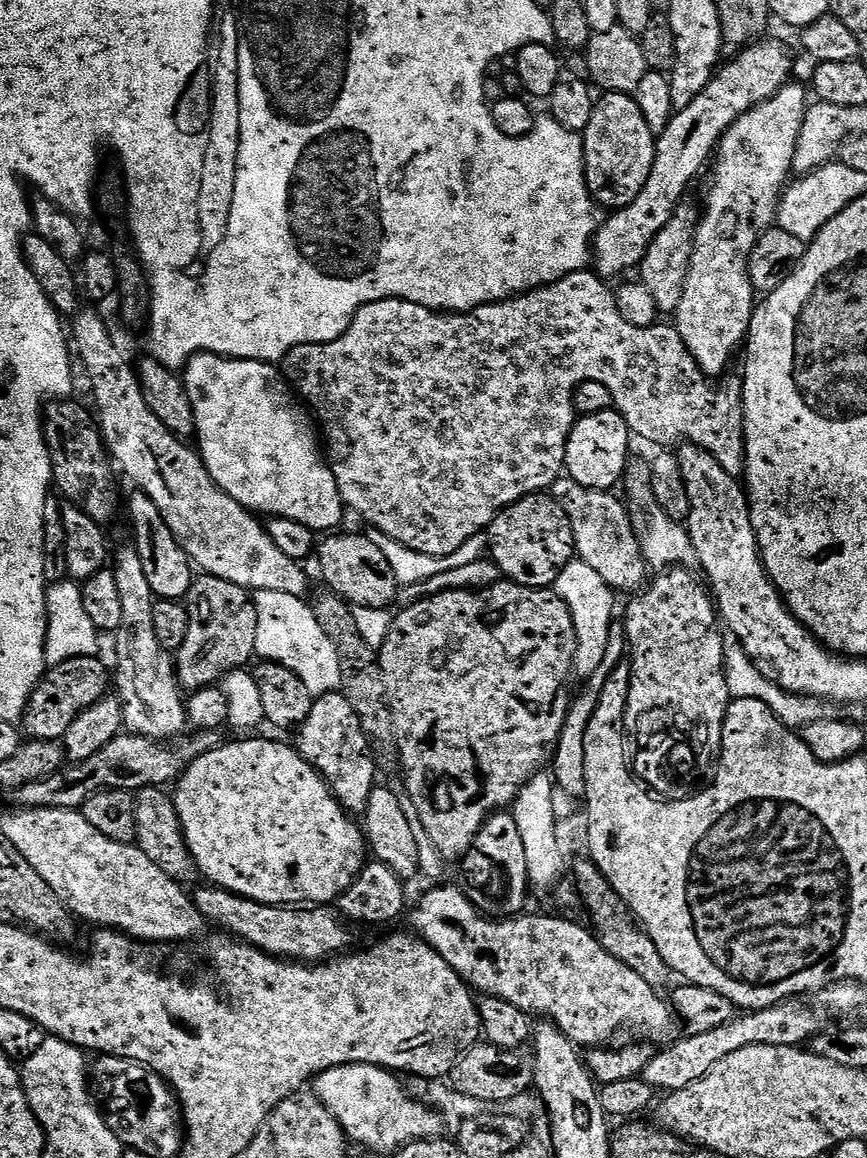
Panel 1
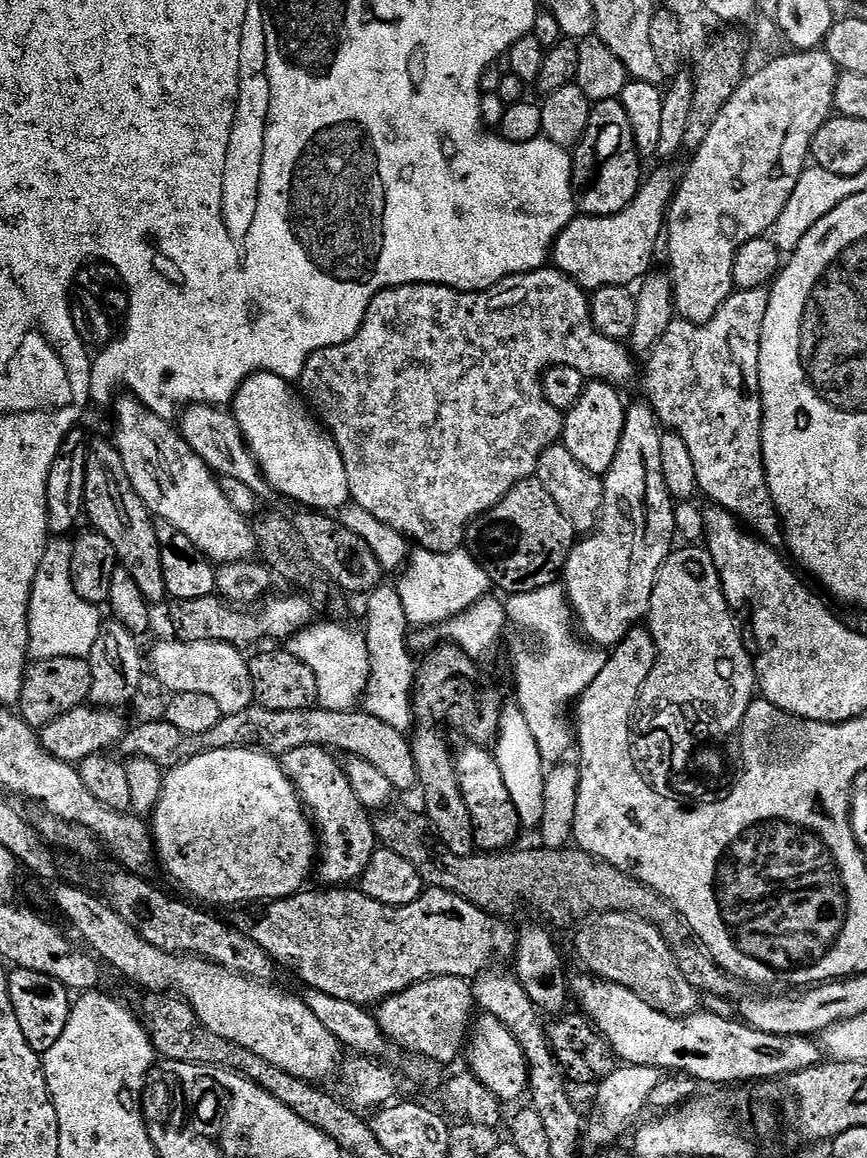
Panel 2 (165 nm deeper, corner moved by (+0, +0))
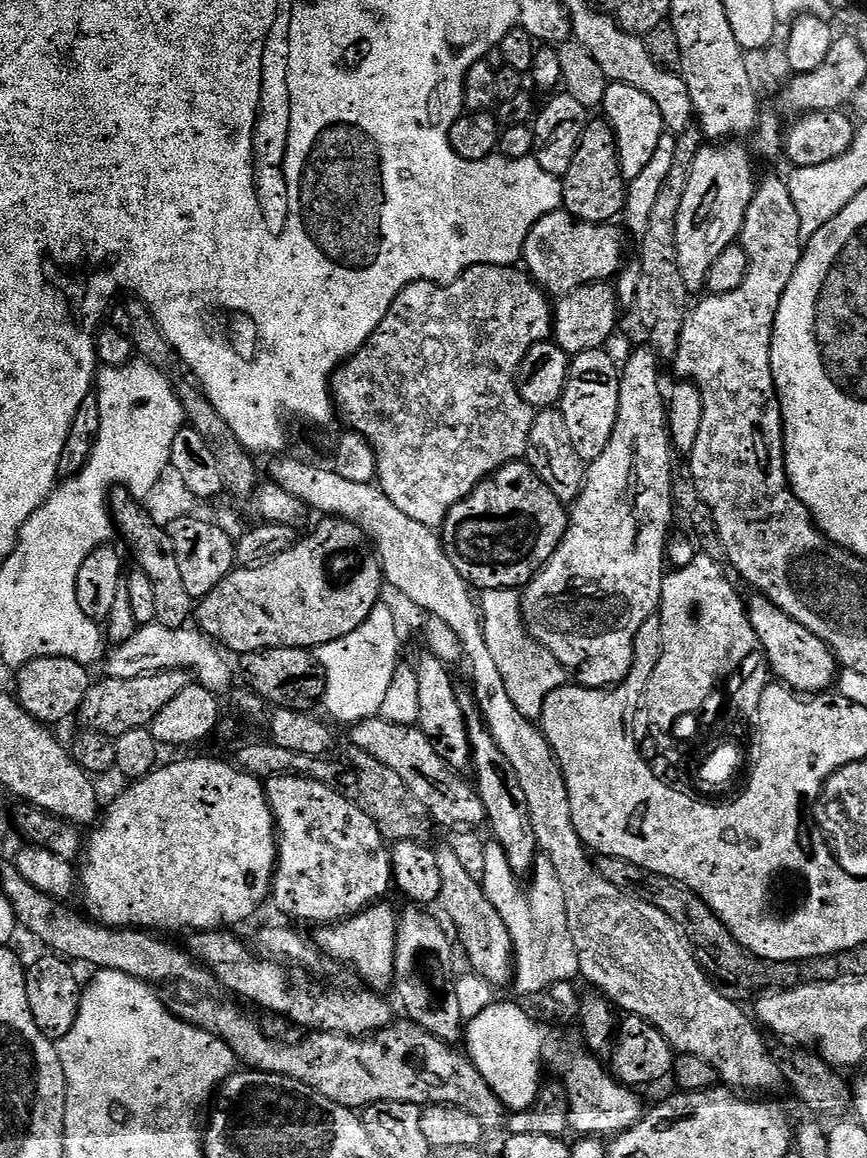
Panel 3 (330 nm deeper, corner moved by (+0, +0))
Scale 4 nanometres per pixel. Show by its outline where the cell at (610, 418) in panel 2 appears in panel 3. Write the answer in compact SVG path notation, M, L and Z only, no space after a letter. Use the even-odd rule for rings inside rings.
M603 347L587 349L571 357L564 393L558 405L566 434L574 446L579 460L591 462L606 450L610 434L614 434L614 422L618 422L618 390L620 368L612 361L610 353Z

